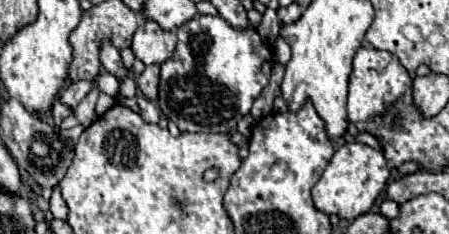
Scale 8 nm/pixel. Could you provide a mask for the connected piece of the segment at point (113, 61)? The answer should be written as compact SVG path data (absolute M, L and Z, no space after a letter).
M108 41L102 45L102 51L100 51L100 61L102 61L104 69L106 69L108 73L112 73L118 81L126 79L126 77L128 77L128 73L130 73L130 71L124 67L122 59L120 59L120 51L118 51L116 47L112 47Z

